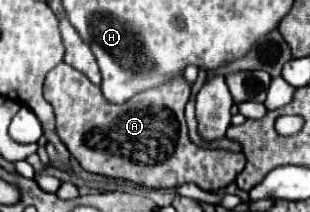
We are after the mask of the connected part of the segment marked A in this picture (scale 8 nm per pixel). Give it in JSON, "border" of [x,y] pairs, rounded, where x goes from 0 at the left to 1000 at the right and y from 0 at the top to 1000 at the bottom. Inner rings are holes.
{"border":[[[197,292],[184,302],[145,368],[139,453],[171,500],[177,528],[177,594],[184,642],[216,689],[223,726],[261,774],[268,802],[345,840],[397,840],[442,877],[468,887],[577,887],[590,868],[635,868],[661,906],[706,906],[732,868],[758,849],[758,830],[784,802],[790,745],[784,726],[745,726],[726,708],[674,708],[674,698],[635,698],[610,642],[603,642],[603,585],[597,585],[597,491],[616,443],[616,406],[590,377],[590,358],[571,358],[506,415],[468,425],[442,453],[429,453],[403,491],[358,491],[332,462],[326,415],[294,396],[261,340],[229,321],[223,302]]]}

